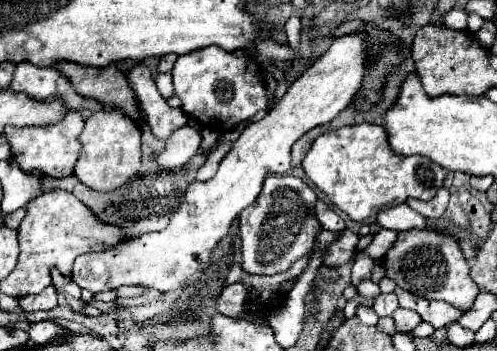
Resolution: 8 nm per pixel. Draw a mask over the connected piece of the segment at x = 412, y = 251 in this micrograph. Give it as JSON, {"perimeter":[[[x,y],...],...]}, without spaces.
{"perimeter":[[[406,230],[398,234],[396,244],[384,256],[386,276],[392,278],[400,288],[412,292],[414,296],[428,300],[444,300],[460,310],[470,310],[480,288],[470,278],[470,266],[458,246],[450,236],[436,230]]]}

